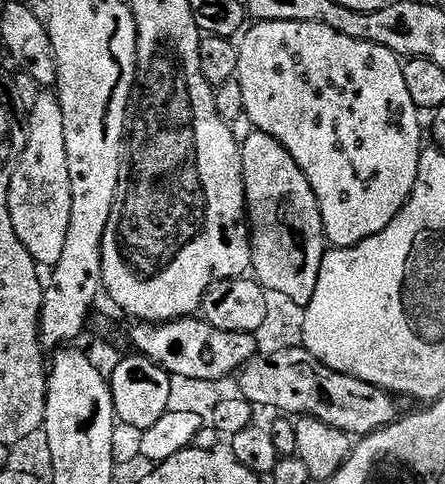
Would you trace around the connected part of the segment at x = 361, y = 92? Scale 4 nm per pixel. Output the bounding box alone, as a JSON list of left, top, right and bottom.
[236,20,424,248]

